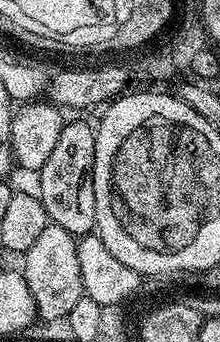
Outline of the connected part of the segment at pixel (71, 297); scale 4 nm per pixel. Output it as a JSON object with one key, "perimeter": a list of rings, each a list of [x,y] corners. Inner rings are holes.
{"perimeter":[[[49,224],[43,227],[39,239],[31,243],[31,247],[23,254],[23,272],[27,281],[27,287],[31,287],[31,295],[37,304],[37,317],[45,321],[57,321],[65,319],[76,302],[83,294],[81,287],[81,276],[79,275],[79,251],[77,250],[78,238],[71,236],[63,227]]]}

